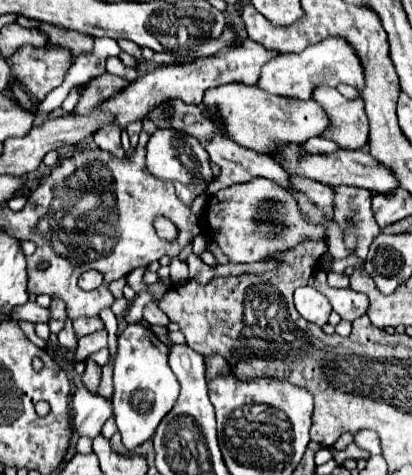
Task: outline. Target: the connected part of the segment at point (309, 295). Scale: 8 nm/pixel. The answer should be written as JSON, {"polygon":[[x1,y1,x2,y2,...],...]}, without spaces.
{"polygon":[[298,287,294,291,294,305,306,321,316,323,318,327,328,323,328,315,330,315,332,307,330,307,330,301,326,299,326,295,322,295,320,291,316,291,312,287]]}

